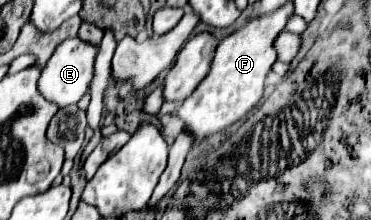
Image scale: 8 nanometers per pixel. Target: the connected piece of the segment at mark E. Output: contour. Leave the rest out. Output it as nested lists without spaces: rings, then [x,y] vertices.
[[[78,37],[74,39],[66,39],[62,41],[54,55],[50,57],[50,61],[46,63],[44,71],[42,71],[42,77],[40,77],[40,93],[52,101],[52,103],[58,103],[60,107],[66,107],[66,105],[76,105],[84,95],[86,91],[90,89],[90,83],[92,83],[92,77],[94,77],[94,59],[98,55],[98,45],[92,45],[92,43],[86,43]]]

